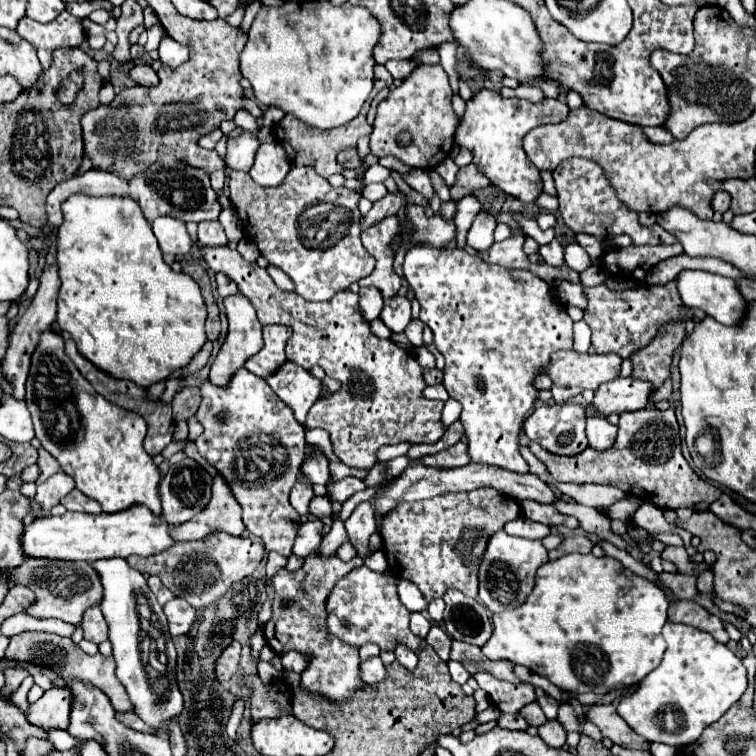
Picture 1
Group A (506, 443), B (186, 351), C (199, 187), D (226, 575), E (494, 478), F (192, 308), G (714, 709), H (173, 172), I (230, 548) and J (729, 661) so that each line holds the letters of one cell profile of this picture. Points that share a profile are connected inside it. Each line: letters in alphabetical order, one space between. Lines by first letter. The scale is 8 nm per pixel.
A
B F
C H
D I
E
G J

